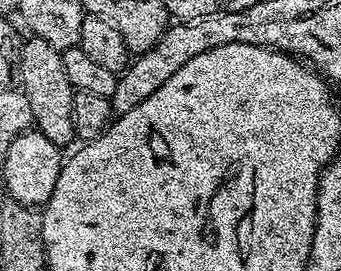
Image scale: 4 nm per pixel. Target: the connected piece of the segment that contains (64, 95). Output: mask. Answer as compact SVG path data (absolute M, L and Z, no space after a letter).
M29 36L22 51L22 67L20 68L19 84L22 86L26 99L30 103L30 111L35 128L40 130L50 143L67 147L74 141L74 119L72 118L73 87L70 79L66 79L66 67L61 50L50 47L46 39Z

